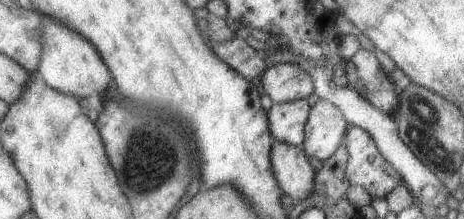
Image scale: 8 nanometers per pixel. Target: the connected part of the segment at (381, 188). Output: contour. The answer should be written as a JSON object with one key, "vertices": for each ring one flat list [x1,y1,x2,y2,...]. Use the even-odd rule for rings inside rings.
{"vertices":[[350,125,343,140,347,155,344,175,349,185,360,185,370,199,374,199,386,197,396,185,403,184,398,172,382,157,367,131]]}

